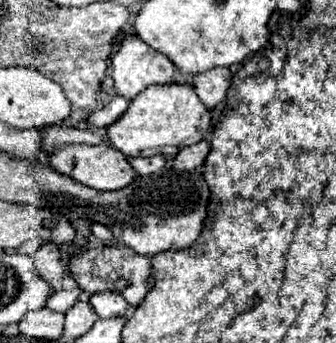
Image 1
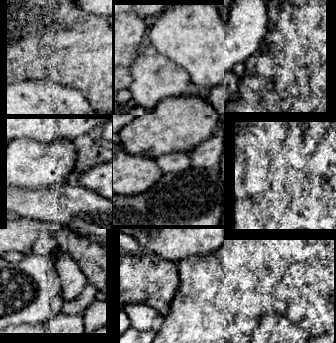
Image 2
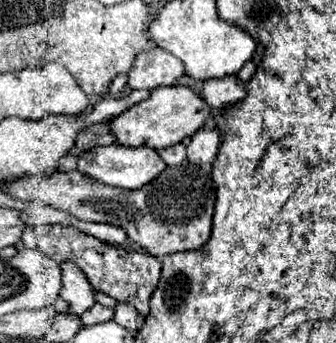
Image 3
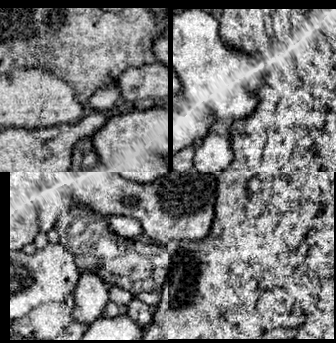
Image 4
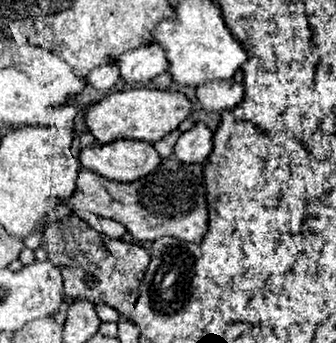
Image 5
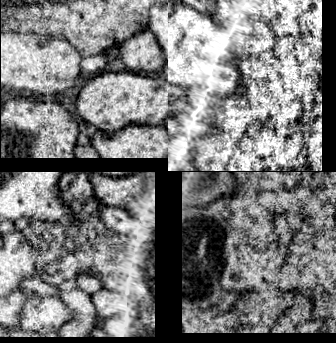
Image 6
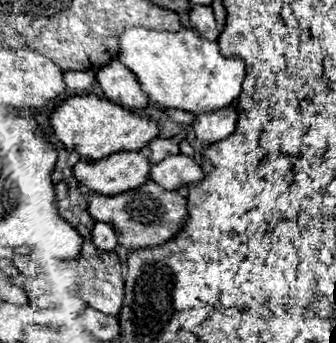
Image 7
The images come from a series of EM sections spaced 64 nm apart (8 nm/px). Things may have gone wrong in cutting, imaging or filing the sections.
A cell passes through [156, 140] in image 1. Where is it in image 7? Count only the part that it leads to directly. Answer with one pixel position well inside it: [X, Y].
[96, 127]

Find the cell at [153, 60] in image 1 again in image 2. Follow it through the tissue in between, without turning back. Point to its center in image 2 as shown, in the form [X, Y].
[154, 77]

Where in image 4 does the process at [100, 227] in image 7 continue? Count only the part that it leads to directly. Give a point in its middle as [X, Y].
[125, 227]

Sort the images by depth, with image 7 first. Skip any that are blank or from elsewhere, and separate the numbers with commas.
7, 6, 5, 4, 3, 2, 1

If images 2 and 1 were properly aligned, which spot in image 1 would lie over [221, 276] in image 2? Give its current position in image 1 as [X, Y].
[188, 273]

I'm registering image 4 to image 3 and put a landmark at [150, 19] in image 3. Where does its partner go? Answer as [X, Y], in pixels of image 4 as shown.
[147, 27]

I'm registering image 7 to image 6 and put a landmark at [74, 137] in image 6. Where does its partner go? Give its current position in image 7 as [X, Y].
[54, 159]

